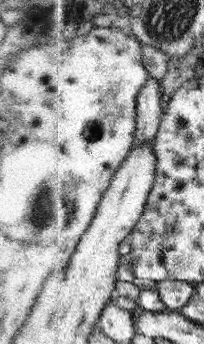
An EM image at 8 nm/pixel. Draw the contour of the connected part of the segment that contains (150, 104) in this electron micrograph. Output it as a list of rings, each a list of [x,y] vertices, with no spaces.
[[[151,75],[149,83],[145,84],[145,88],[141,91],[139,100],[140,124],[137,127],[137,146],[156,142],[164,114],[161,97],[166,98],[163,84],[159,82],[159,78]]]

